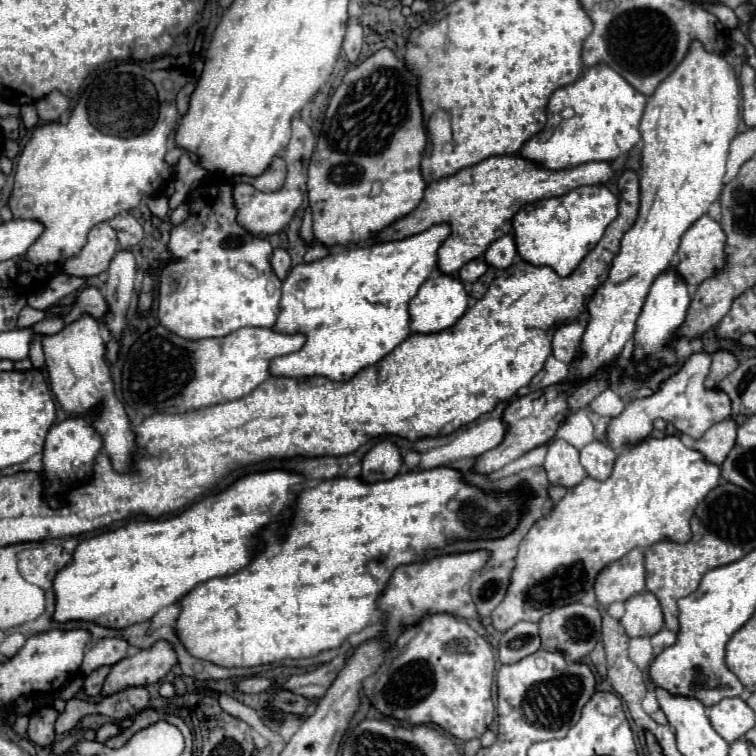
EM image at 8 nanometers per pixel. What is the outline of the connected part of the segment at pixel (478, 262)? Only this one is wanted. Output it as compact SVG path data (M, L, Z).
M474 259L474 261L466 263L466 265L458 271L458 277L460 277L460 281L464 281L464 283L474 283L478 277L484 275L486 269L488 269L488 265L484 263L484 259Z

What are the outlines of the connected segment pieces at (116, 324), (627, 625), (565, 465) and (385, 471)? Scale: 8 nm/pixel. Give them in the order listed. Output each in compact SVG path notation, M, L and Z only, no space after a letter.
M118 249L116 257L112 257L108 267L108 281L104 295L110 307L104 317L104 323L114 337L118 337L126 325L126 311L134 295L134 277L136 277L136 263L132 251Z
M650 591L632 595L624 603L624 617L620 619L628 637L652 637L664 627L664 615L658 599Z
M562 439L548 447L544 469L552 485L574 487L586 477L586 471L578 461L578 449L574 449L570 443Z
M382 441L364 455L360 479L364 483L388 481L398 475L400 467L402 467L402 457L400 457L398 447L390 441Z

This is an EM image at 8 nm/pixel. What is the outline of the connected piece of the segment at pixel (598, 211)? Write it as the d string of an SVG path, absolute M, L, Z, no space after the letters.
M582 185L566 195L524 205L512 217L518 255L530 265L548 265L560 277L570 275L584 255L600 241L606 227L618 215L618 197L604 185Z

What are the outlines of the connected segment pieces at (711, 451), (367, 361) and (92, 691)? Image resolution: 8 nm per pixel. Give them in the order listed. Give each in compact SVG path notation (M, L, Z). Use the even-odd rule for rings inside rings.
M732 419L720 421L716 425L712 425L704 437L700 437L692 449L696 449L698 453L704 453L704 459L708 463L714 465L722 465L724 457L728 457L732 445L736 443L736 429L738 425Z
M444 223L444 225L434 225L402 241L336 247L324 259L296 265L288 273L286 281L282 283L280 315L272 329L276 333L286 333L286 335L302 333L306 337L306 343L296 353L272 359L270 375L274 377L318 375L318 377L328 377L330 381L348 381L348 377L354 377L360 369L368 365L376 365L376 361L388 355L396 345L400 345L410 335L408 303L418 293L420 285L428 279L430 271L436 269L436 251L448 235L450 235L450 227Z
M100 667L100 669L92 671L92 673L84 679L84 691L86 691L86 695L96 697L96 695L100 693L100 689L102 689L102 685L104 685L104 679L106 679L108 671L110 671L110 667Z

